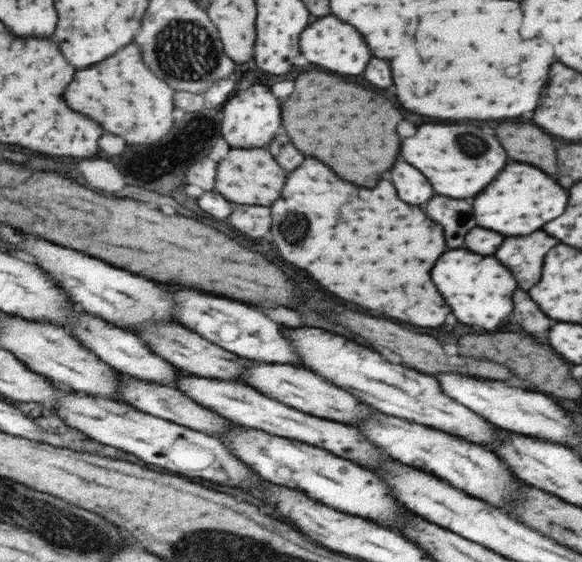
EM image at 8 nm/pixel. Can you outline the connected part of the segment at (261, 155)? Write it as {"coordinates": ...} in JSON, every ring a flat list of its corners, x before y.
{"coordinates":[[230,149,226,159,222,159,216,167,216,183,214,191,218,191,224,199,238,205,264,205,270,207,272,201,278,199,280,189,284,185,284,169,276,165,272,155,264,149]]}

